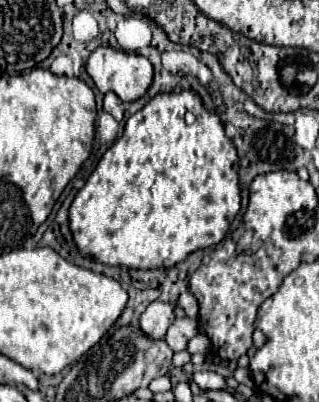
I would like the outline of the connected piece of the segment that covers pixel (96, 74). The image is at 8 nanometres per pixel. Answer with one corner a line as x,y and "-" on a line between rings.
99,46
97,50
93,50
85,68
99,92
115,92
123,102
133,102
141,98
153,82
153,66
145,56
135,52
113,50
111,46

